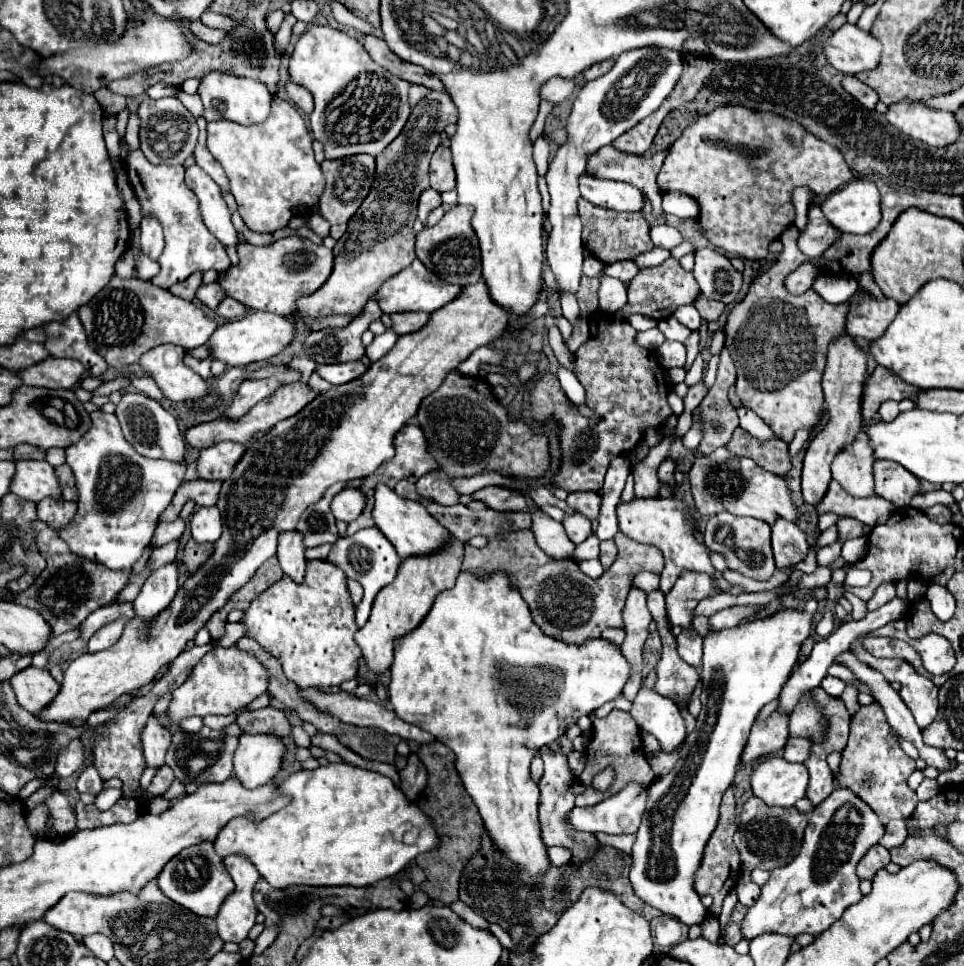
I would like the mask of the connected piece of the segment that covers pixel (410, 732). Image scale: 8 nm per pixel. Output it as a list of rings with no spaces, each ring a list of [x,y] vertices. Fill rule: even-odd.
[[[302,689],[300,691],[300,697],[306,699],[308,703],[312,703],[318,711],[322,713],[330,713],[332,717],[338,717],[340,721],[344,723],[352,723],[352,725],[358,725],[358,727],[380,727],[384,729],[386,733],[390,735],[398,735],[402,739],[412,739],[416,743],[430,743],[434,741],[434,737],[426,731],[422,731],[420,727],[412,725],[412,723],[406,723],[402,721],[394,711],[388,711],[386,707],[374,703],[374,701],[366,701],[366,699],[360,699],[348,691],[340,691],[340,693],[324,693],[324,691],[318,691],[318,689]]]

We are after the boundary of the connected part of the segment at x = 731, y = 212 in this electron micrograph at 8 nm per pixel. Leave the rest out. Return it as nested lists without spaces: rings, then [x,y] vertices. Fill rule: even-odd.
[[[718,105],[712,113],[702,115],[688,125],[678,137],[662,163],[658,173],[658,187],[662,193],[680,191],[694,197],[700,205],[700,223],[706,239],[722,251],[740,259],[760,261],[768,255],[768,245],[782,235],[794,221],[794,207],[790,195],[796,187],[808,185],[816,195],[830,195],[852,179],[842,153],[830,143],[808,133],[798,121],[782,117],[772,111],[754,111],[742,105]]]

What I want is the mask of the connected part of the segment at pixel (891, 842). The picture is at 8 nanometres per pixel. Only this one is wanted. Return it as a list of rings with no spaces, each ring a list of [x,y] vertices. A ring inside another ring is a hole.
[[[894,821],[894,823],[888,823],[888,825],[886,825],[886,833],[884,833],[884,837],[880,839],[880,845],[886,847],[886,849],[900,847],[906,837],[908,837],[908,831],[906,831],[904,821]]]

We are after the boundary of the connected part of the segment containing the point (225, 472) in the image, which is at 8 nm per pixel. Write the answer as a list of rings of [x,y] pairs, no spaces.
[[[222,441],[218,445],[202,449],[196,459],[198,477],[206,479],[206,481],[210,481],[210,479],[224,481],[226,477],[232,475],[232,469],[244,451],[246,451],[244,445],[232,443],[232,441]]]

